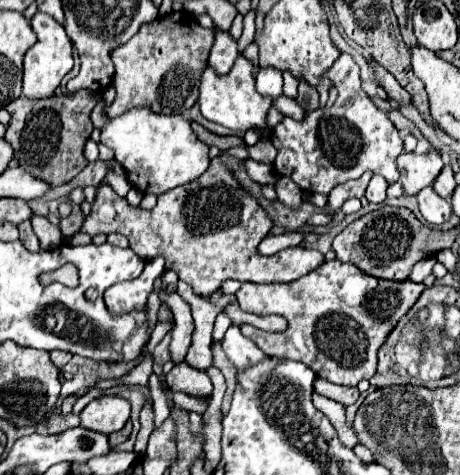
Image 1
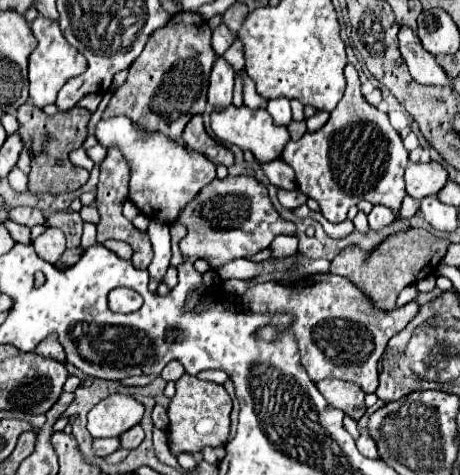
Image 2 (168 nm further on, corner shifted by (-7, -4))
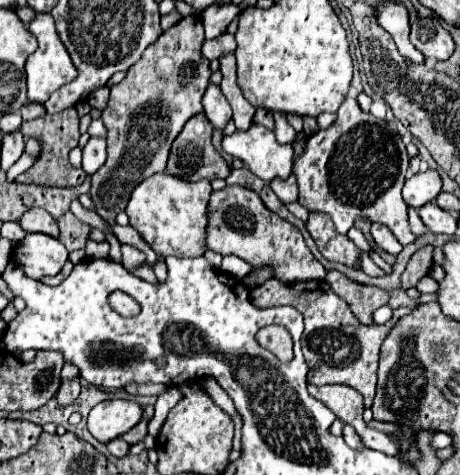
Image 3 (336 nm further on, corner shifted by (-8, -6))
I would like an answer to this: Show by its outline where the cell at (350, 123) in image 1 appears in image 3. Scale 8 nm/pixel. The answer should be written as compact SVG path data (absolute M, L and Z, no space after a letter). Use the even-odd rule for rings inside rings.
M348 96L338 110L336 122L330 128L320 130L314 136L310 136L306 142L304 154L294 164L294 174L300 186L298 200L304 208L312 212L328 214L334 220L336 230L342 234L346 234L354 226L356 218L368 218L370 222L380 222L388 226L398 238L398 242L402 246L408 246L416 240L416 236L410 232L410 226L408 226L408 206L400 194L404 186L406 170L408 170L408 160L410 158L406 154L400 134L390 130L390 126L384 120L378 120L372 114L362 112L356 98Z

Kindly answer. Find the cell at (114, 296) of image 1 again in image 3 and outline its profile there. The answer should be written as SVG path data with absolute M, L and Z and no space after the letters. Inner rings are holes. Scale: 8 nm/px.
M114 292L110 296L110 304L114 310L118 310L118 314L122 316L134 316L138 312L138 304L128 296L128 294L120 294L120 292Z

